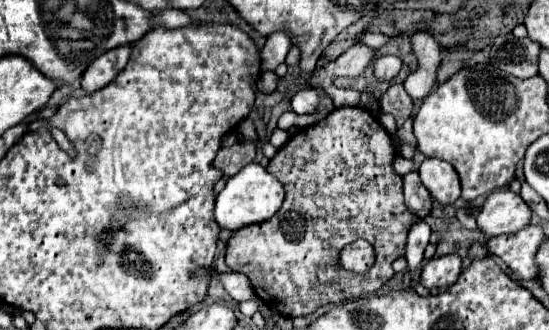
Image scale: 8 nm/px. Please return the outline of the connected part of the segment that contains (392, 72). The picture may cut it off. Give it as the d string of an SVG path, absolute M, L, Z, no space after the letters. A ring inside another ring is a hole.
M394 55L376 57L372 61L372 71L374 71L374 77L378 81L390 81L390 79L394 79L398 75L400 67L402 67L402 61L398 57L394 57Z

